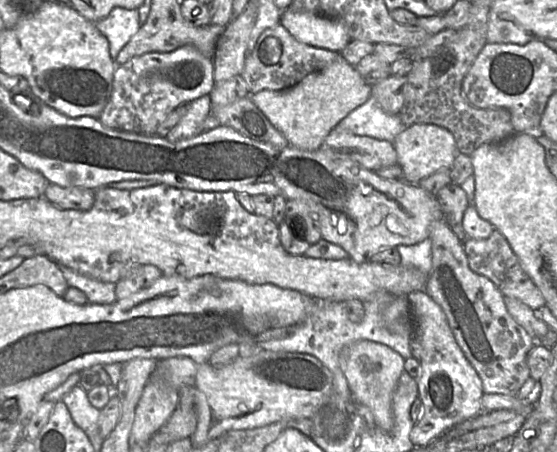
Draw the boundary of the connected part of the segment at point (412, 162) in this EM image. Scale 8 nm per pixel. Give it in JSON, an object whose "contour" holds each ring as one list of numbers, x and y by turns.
{"contour":[[433,124,412,125,400,133,392,144,397,153,398,165,410,184,418,184,441,170,451,169,457,156,457,146,451,132]]}

